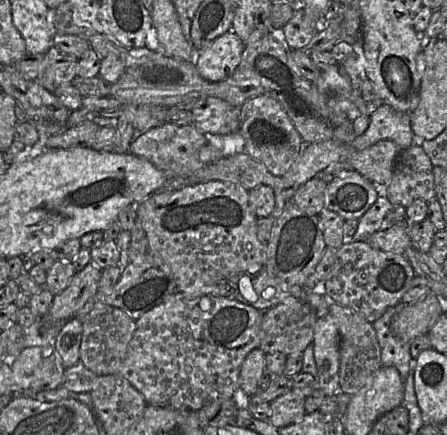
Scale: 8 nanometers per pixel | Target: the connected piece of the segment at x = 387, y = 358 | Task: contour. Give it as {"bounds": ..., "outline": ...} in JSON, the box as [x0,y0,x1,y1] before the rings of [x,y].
{"bounds":[372,303,411,388],"outline":[[[403,303],[388,308],[384,314],[372,323],[380,346],[381,364],[384,367],[395,367],[401,376],[405,388],[408,377],[411,342],[403,341],[392,335],[390,323],[393,315],[398,314],[404,307]]]}

